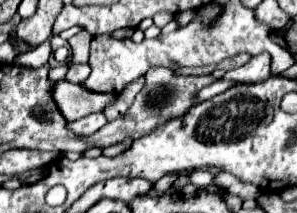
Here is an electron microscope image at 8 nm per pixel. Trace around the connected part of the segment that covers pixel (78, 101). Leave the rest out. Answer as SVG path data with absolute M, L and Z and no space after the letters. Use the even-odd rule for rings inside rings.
M60 80L54 86L54 100L68 122L74 122L94 112L104 112L104 108L110 106L116 98L118 94L86 92L86 88L68 80Z

